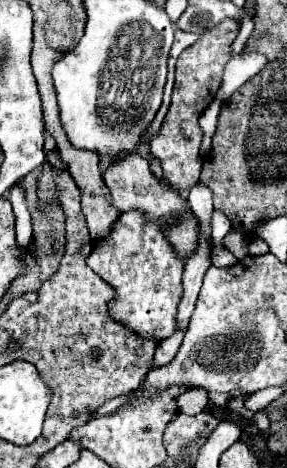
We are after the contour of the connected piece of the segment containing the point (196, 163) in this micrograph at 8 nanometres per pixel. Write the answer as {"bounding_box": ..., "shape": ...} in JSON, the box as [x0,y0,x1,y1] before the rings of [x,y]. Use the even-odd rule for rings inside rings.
{"bounding_box":[151,18,237,190],"shape":[[[225,18],[219,22],[215,28],[205,32],[193,46],[183,50],[183,54],[177,58],[177,74],[175,74],[175,88],[173,88],[173,102],[167,112],[167,118],[161,126],[161,132],[155,140],[151,140],[151,154],[155,158],[161,158],[163,166],[163,178],[177,190],[189,190],[201,174],[201,156],[199,156],[199,146],[201,146],[201,130],[199,130],[199,116],[201,112],[209,106],[209,102],[215,98],[215,92],[221,86],[221,76],[227,60],[231,58],[231,44],[237,38],[237,22],[233,18]]]}

